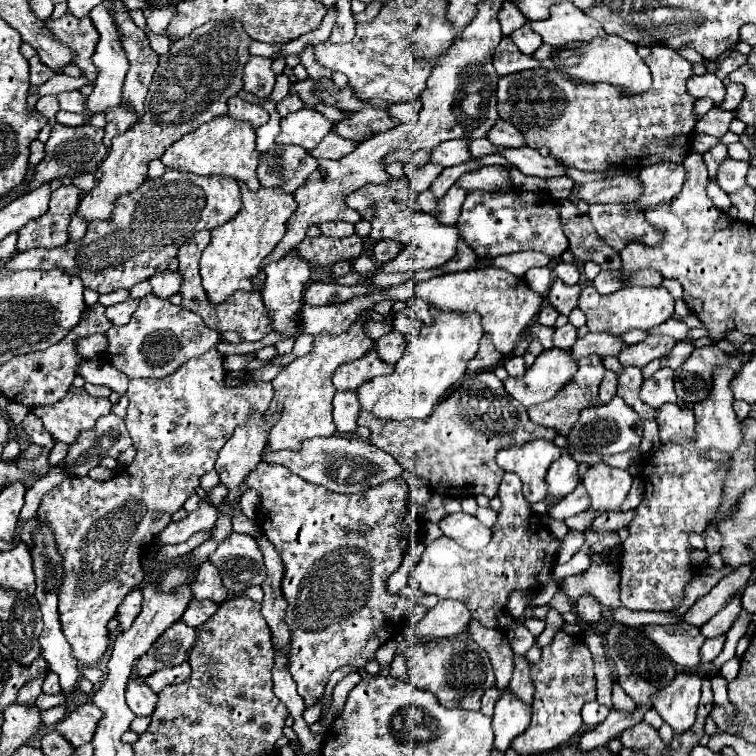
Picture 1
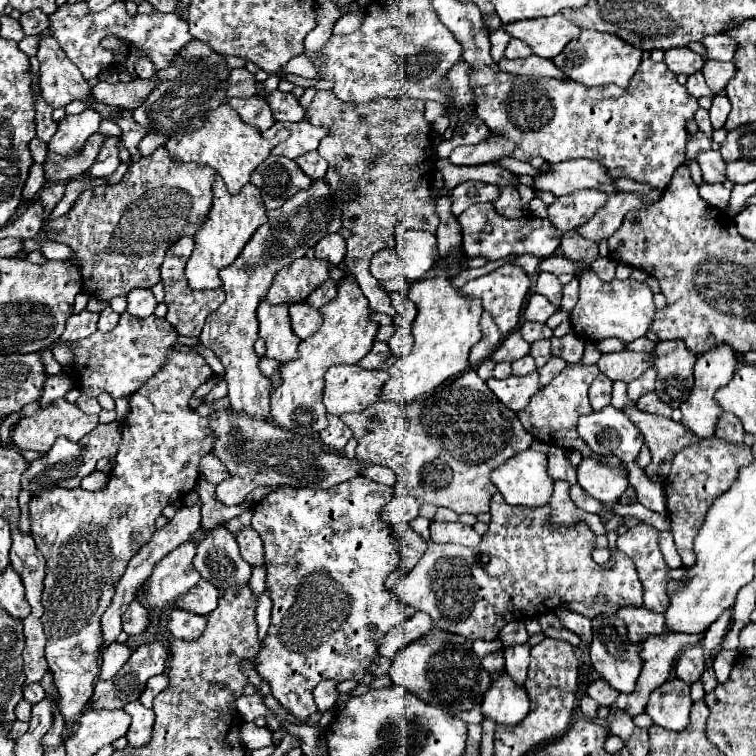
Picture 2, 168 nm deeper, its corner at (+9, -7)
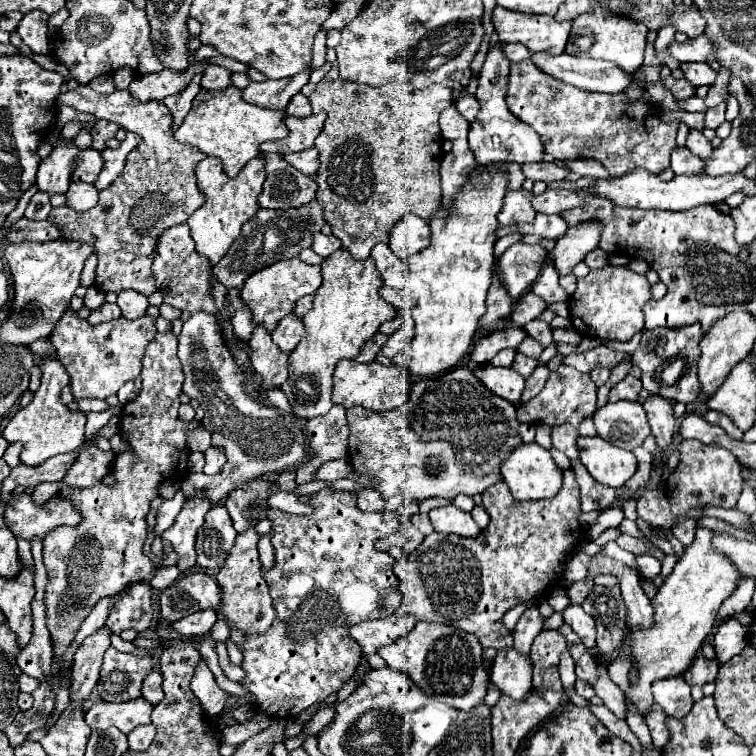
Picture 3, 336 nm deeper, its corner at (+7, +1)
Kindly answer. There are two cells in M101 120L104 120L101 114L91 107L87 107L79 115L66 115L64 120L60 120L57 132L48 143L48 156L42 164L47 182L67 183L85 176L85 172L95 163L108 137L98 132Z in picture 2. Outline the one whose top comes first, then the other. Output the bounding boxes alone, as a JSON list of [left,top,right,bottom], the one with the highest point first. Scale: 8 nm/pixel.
[[48,107,104,157],[42,132,107,183]]

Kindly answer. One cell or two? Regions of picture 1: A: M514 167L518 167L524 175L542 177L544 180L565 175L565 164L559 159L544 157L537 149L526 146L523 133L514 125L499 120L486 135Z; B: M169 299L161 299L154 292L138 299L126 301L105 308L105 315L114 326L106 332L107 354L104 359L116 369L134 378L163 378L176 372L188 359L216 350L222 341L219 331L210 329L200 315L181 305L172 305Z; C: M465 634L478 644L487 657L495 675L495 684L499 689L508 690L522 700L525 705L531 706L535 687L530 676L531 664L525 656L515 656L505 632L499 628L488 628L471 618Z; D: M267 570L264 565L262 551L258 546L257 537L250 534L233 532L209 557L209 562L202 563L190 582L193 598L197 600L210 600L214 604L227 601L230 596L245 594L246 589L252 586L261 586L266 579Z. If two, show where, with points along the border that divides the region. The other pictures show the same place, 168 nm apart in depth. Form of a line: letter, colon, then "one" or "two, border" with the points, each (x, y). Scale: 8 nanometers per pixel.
A: two, border (525, 146), (501, 146), (498, 149)
B: two, border (140, 301), (131, 319), (125, 324), (114, 326)
C: two, border (514, 655), (512, 672), (507, 689)
D: two, border (209, 562), (218, 571), (221, 581), (230, 595)

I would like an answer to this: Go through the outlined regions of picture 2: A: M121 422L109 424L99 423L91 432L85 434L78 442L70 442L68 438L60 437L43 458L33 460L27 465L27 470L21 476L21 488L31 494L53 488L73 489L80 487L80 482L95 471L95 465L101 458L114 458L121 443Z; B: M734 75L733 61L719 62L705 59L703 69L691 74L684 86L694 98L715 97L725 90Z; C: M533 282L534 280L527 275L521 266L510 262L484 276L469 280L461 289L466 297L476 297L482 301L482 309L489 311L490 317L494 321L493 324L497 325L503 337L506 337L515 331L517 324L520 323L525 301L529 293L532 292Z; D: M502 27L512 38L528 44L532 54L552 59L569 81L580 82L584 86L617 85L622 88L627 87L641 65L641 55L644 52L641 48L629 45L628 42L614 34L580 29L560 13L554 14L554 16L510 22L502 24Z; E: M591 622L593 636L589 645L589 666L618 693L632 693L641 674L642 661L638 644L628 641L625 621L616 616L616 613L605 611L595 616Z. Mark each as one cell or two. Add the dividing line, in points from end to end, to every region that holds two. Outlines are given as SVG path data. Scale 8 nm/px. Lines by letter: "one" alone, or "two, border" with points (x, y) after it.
A: one
B: two, border (699, 71), (702, 73), (712, 96)
C: one
D: two, border (581, 29), (579, 34), (552, 59)
E: one

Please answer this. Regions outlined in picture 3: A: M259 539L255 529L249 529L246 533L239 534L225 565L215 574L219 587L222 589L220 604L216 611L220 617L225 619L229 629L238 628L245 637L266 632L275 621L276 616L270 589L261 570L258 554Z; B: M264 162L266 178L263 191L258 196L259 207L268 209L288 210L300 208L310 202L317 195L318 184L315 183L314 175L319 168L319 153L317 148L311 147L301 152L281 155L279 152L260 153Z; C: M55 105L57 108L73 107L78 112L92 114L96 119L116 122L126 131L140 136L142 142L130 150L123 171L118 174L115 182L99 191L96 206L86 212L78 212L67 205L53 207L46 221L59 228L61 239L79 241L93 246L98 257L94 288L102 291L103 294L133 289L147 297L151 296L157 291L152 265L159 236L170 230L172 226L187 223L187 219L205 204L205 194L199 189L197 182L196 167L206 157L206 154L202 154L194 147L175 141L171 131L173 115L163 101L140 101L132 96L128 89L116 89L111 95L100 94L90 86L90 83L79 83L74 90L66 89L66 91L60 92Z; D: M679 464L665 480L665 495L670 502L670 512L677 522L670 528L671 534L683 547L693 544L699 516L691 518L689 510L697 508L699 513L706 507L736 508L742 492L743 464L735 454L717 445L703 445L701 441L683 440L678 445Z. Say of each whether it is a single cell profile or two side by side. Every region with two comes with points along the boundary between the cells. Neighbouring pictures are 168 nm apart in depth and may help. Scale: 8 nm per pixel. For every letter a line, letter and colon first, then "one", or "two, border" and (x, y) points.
A: one
B: two, border (284, 155), (283, 158), (287, 162), (303, 173), (313, 176)
C: one
D: one

